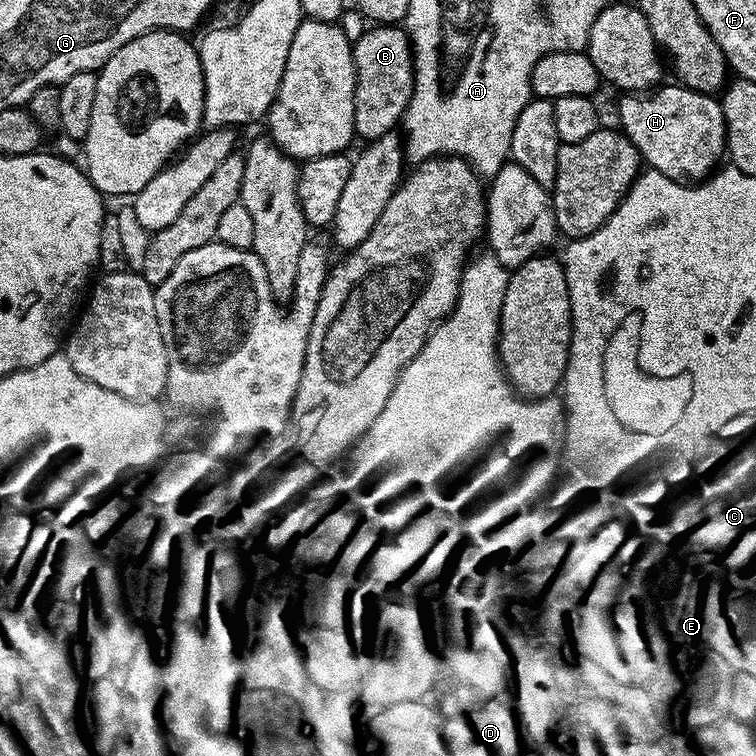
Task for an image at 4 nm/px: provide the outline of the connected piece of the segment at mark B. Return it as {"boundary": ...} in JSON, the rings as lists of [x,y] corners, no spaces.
{"boundary":[[[372,26],[354,41],[352,57],[356,67],[354,126],[361,141],[376,140],[403,121],[412,97],[412,42],[400,26]]]}

